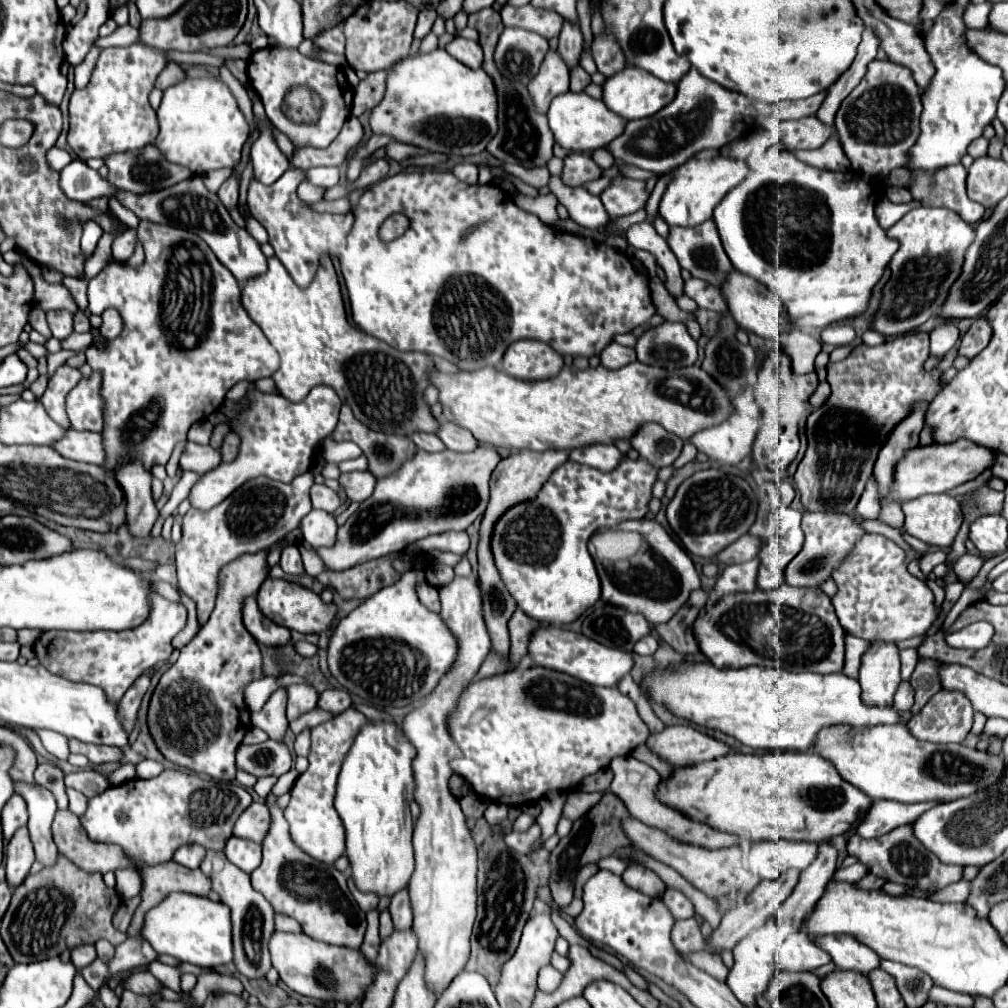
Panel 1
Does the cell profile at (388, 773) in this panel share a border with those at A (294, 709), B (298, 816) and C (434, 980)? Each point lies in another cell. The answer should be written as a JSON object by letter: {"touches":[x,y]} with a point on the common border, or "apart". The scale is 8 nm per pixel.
{"A":"apart","B":{"touches":[336,785]},"C":{"touches":[412,758]}}

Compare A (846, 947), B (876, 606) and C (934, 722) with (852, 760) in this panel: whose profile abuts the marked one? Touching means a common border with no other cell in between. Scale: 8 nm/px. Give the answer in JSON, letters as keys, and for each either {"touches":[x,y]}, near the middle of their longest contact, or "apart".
{"A":"apart","B":"apart","C":{"touches":[928,740]}}

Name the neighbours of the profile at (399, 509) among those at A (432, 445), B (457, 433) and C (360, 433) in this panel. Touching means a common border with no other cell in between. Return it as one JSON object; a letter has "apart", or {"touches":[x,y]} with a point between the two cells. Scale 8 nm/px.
{"A":{"touches":[432,452]},"B":{"touches":[462,452]},"C":{"touches":[399,467]}}

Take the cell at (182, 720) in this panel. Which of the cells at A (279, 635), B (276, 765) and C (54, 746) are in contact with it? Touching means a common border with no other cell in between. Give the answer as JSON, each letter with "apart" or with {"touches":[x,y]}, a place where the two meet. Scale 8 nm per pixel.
{"A":{"touches":[243,621]},"B":{"touches":[235,755]},"C":"apart"}

